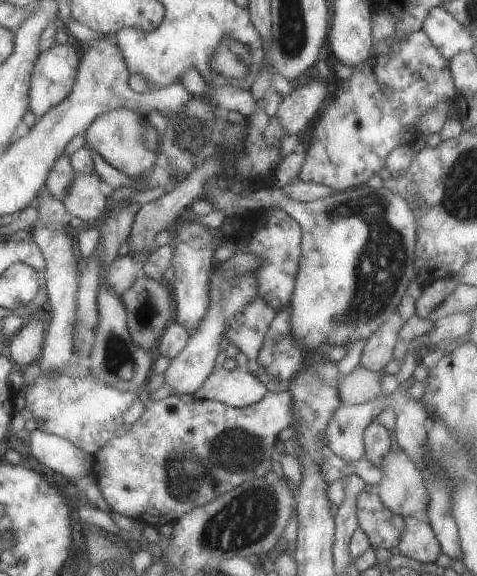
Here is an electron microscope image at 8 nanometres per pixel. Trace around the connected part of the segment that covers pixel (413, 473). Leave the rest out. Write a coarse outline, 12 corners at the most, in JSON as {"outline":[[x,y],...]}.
{"outline":[[387,452],[373,490],[391,513],[426,519],[429,494],[406,453]]}

